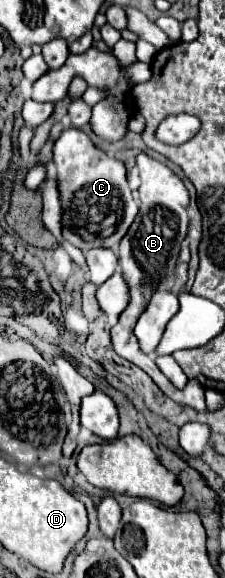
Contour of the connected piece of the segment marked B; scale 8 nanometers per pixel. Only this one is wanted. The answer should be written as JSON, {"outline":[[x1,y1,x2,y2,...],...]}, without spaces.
{"outline":[[139,153,137,155,137,169,139,169,139,179,141,179,141,187,139,187,139,213,129,229,129,233,123,237,121,241,121,271,123,271,123,279,129,285,129,305,127,309,119,315,119,321,111,327,111,339,113,339,113,349,117,355,125,357,127,361,131,361,133,365,141,367,157,385,159,389,171,397,173,401,179,401,181,405,193,407,197,411,205,411,205,387,199,385,199,381,189,379,185,389,177,389,155,365,155,361,149,355,143,355,139,349,139,343,135,341,133,335,133,327,139,319,139,315,145,311,145,307,149,305,151,295,157,291,157,287,167,279,173,277,175,273,175,261,179,255,179,247,183,243,183,239,187,237,189,231,189,219,187,219,187,205,189,205,189,191,183,185,183,181,163,163,155,161,153,157,149,157,147,153]]}

